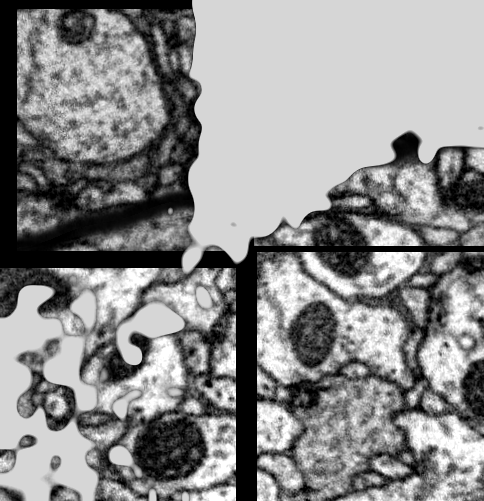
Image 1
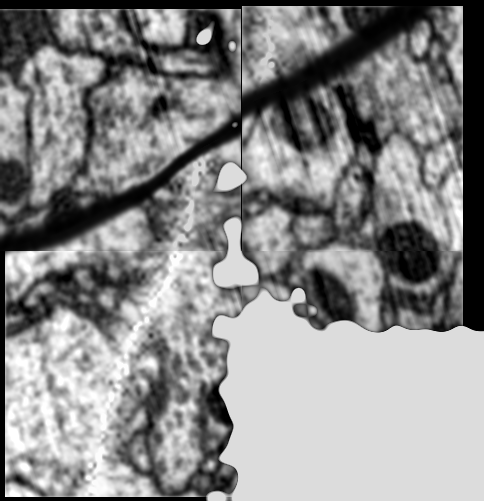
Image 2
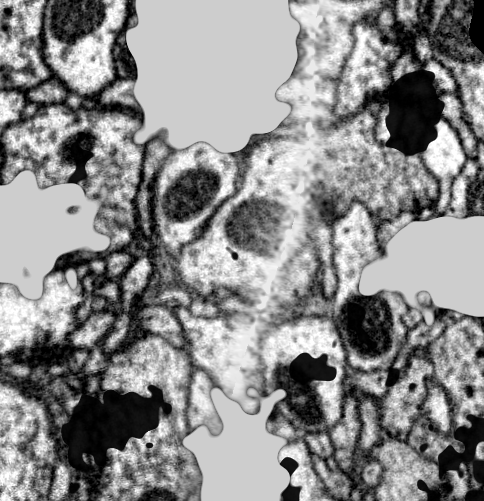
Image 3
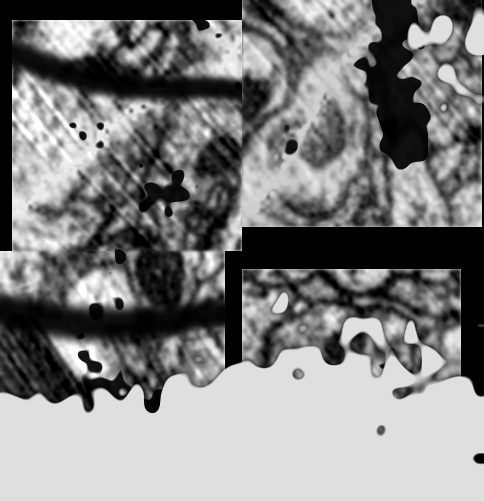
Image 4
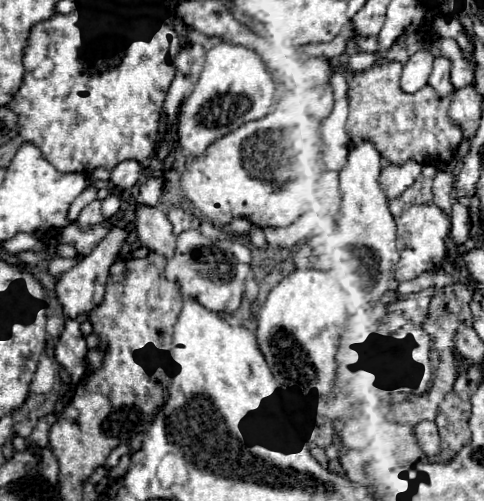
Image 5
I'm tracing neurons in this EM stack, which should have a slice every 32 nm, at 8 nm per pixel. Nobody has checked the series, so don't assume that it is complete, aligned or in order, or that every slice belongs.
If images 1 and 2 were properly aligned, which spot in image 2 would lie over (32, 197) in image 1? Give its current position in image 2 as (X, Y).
(155, 430)

